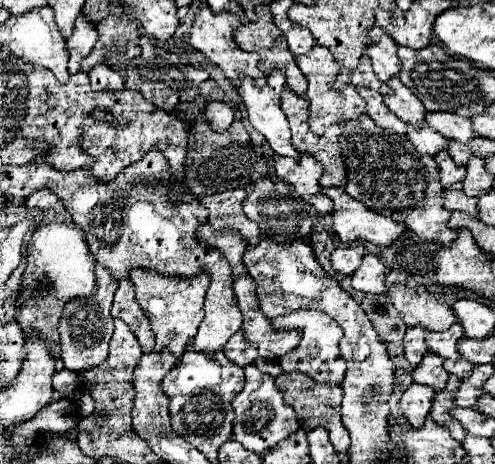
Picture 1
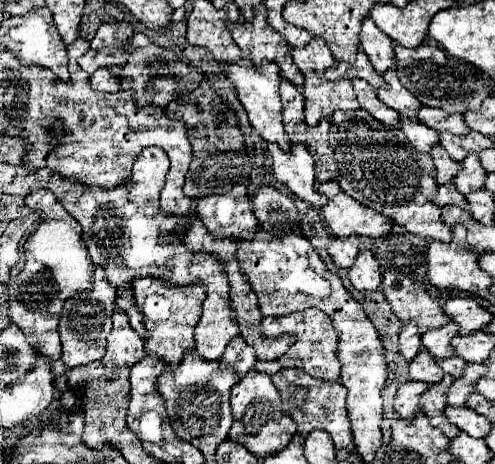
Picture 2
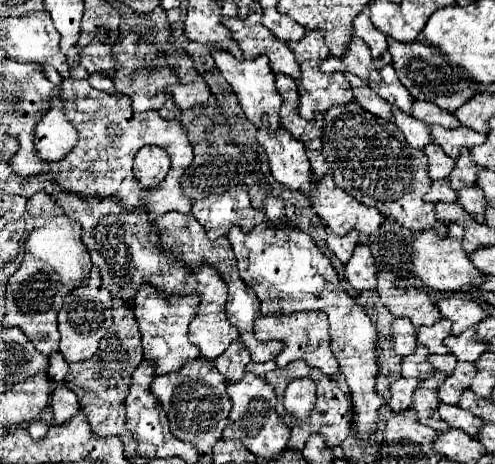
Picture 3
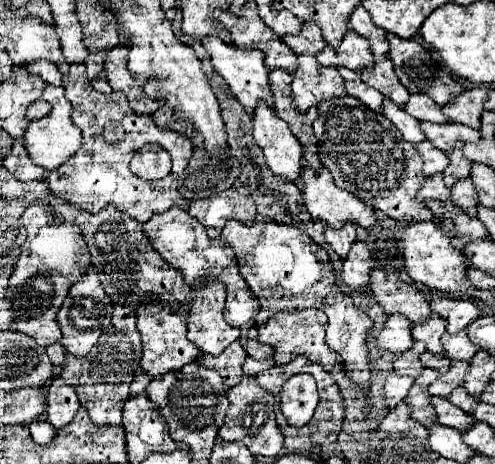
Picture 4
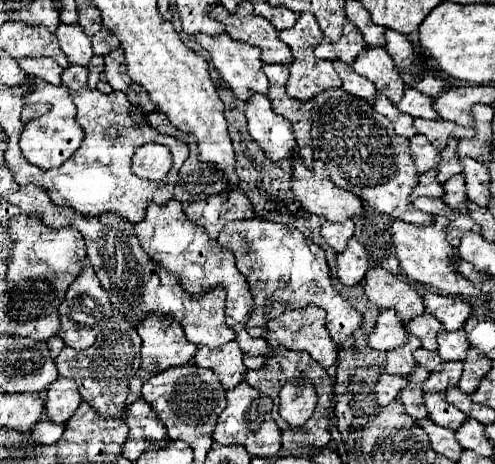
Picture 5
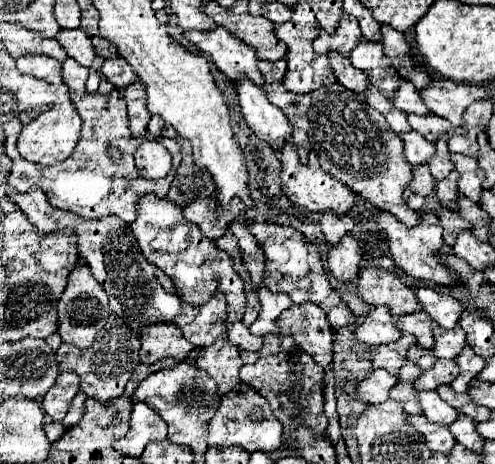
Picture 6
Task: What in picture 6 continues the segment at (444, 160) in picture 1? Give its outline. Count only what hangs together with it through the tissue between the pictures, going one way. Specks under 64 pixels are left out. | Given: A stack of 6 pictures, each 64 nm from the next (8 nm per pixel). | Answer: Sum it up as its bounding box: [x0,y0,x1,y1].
[400,130,434,166]

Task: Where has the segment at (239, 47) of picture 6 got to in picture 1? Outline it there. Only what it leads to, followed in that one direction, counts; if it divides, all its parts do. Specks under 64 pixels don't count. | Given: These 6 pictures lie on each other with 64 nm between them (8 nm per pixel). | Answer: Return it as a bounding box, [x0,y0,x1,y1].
[238,70,300,160]

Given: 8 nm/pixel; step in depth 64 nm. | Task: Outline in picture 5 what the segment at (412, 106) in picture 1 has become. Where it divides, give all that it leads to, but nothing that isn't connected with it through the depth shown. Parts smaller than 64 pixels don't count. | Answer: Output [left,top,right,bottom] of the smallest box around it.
[352,48,404,104]

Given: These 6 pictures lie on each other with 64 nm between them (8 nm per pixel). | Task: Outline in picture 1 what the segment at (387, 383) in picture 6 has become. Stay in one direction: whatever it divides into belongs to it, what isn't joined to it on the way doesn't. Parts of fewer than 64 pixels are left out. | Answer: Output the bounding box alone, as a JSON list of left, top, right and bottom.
[400,384,434,428]

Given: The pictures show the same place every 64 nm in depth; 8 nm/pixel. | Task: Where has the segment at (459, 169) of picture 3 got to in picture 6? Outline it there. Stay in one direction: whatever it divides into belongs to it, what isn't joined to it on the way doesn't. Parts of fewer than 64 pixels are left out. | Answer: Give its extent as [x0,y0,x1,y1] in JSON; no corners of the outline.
[428,136,454,180]

